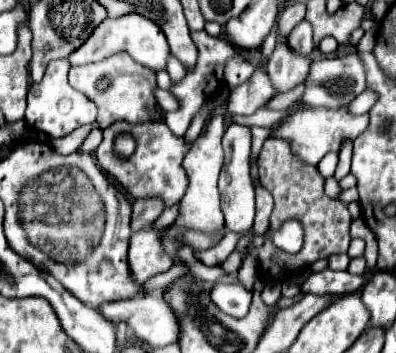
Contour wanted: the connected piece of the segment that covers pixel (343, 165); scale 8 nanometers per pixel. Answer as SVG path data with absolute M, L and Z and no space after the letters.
M348 143L348 147L344 147L344 151L340 151L340 161L334 173L334 179L340 181L342 177L346 177L350 173L350 157L352 157L352 143Z

